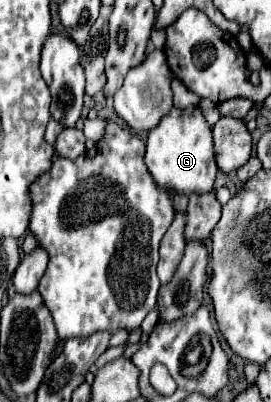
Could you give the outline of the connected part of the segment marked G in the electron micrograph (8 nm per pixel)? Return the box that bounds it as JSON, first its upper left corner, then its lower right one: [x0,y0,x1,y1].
[146,107,218,193]

